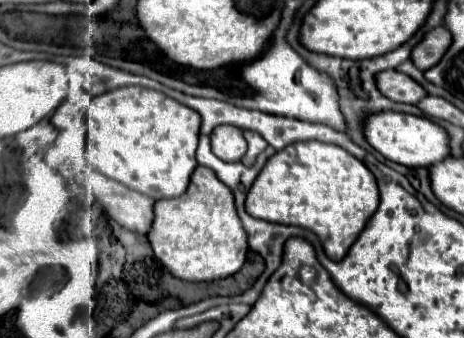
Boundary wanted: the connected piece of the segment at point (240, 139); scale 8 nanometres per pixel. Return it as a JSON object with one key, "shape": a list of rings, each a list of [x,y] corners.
{"shape":[[[219,125],[211,133],[211,149],[223,161],[239,161],[247,153],[247,141],[239,127]]]}

